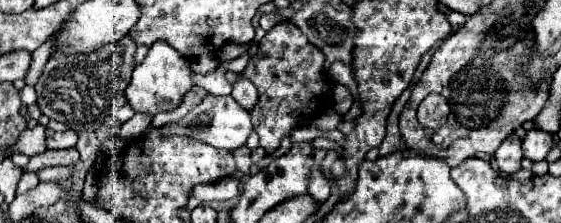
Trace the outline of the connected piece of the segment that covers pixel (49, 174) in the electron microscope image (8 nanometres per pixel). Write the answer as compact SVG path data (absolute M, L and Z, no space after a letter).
M72 166L47 167L37 172L41 181L57 181L71 177Z

